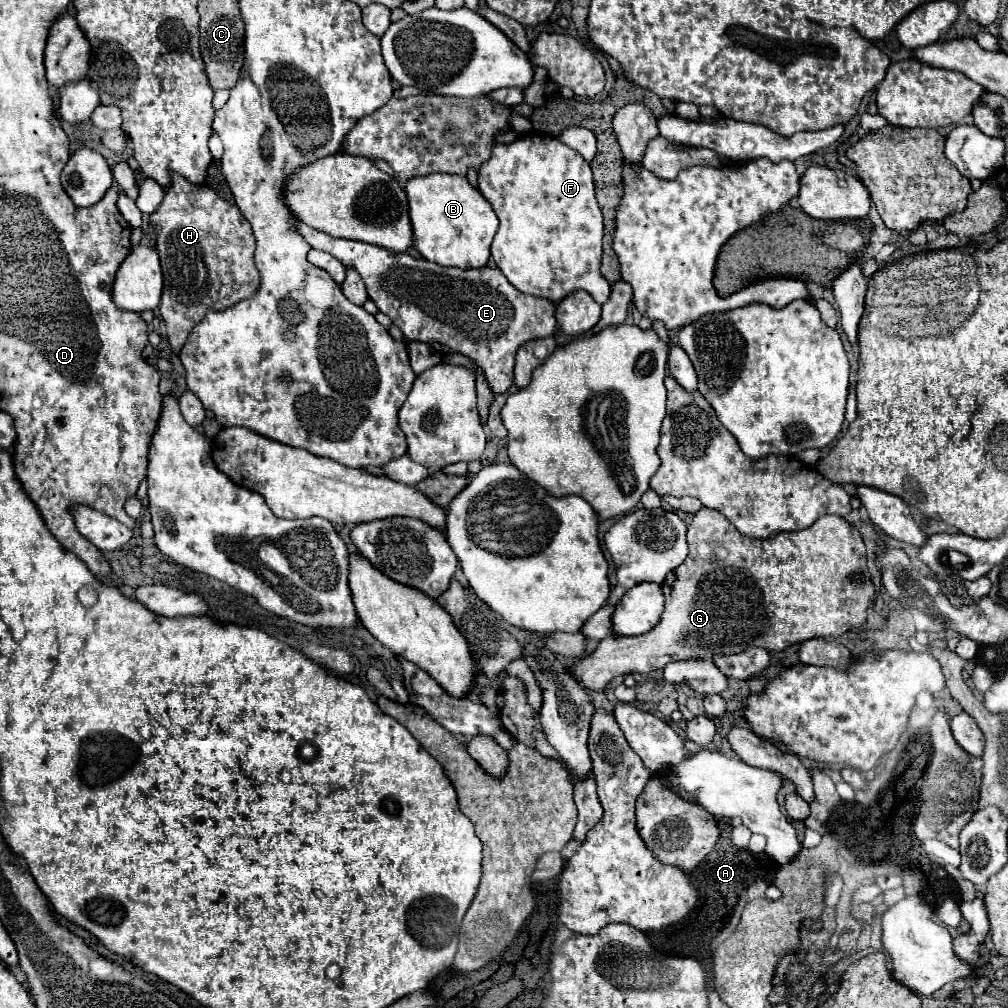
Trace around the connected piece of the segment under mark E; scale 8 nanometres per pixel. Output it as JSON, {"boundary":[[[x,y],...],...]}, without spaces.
{"boundary":[[[300,222],[294,224],[294,228],[312,248],[324,250],[344,266],[360,272],[368,296],[378,310],[388,314],[388,318],[402,330],[406,342],[442,344],[450,352],[470,358],[482,370],[494,396],[508,392],[512,386],[516,350],[528,340],[554,336],[558,330],[554,316],[556,306],[548,298],[516,290],[500,268],[446,268],[436,262],[414,258],[406,252],[394,254],[380,246],[330,238]]]}

